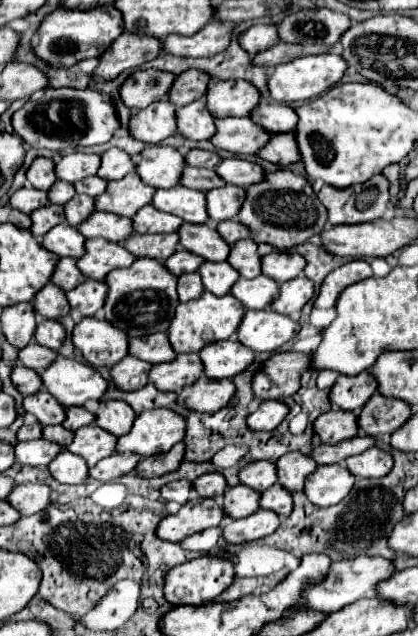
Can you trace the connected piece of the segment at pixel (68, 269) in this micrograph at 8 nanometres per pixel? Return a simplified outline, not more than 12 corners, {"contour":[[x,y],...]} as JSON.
{"contour":[[59,259],[51,275],[63,291],[83,283],[75,259]]}

